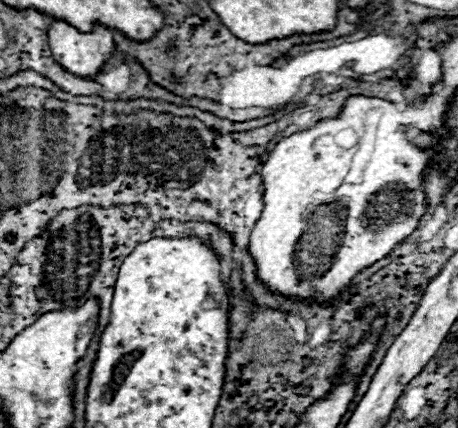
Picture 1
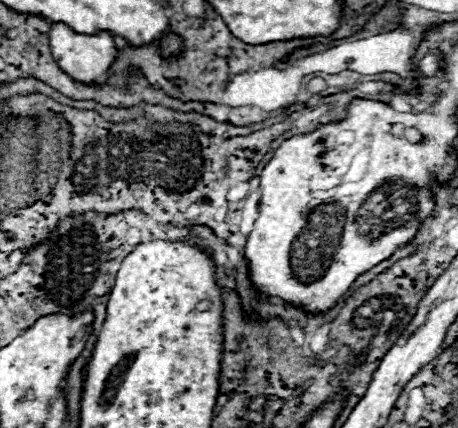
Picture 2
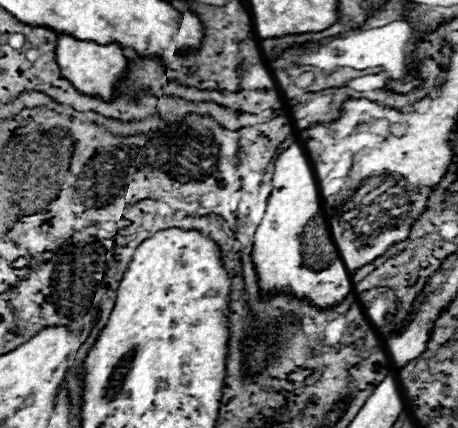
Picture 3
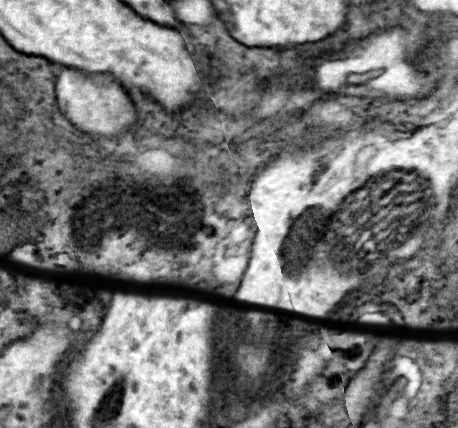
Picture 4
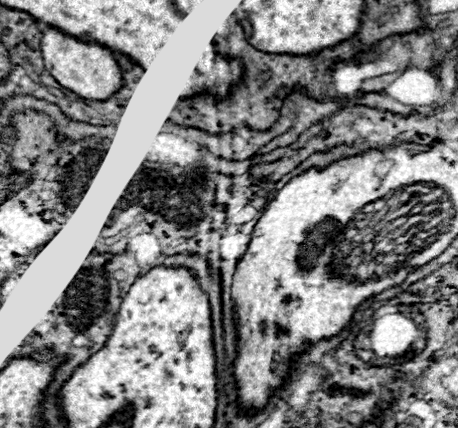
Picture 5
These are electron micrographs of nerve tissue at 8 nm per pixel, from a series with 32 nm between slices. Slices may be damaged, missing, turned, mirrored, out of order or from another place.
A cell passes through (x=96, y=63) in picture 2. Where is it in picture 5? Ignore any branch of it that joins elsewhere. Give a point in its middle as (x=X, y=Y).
(x=91, y=72)

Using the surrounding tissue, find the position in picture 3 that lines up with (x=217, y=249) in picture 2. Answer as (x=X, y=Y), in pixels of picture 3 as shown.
(x=231, y=235)

